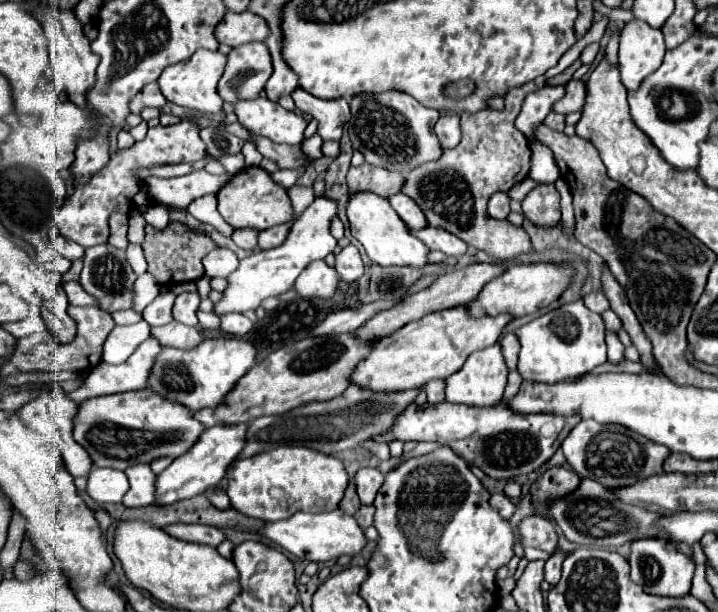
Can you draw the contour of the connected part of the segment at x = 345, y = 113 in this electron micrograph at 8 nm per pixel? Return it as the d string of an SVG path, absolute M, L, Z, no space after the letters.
M297 87L291 93L295 105L317 119L317 133L323 141L339 141L343 125L349 121L349 103L345 99L319 99Z

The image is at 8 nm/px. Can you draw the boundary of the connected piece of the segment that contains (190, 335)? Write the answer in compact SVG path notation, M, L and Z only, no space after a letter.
M171 321L163 327L153 327L151 337L155 337L161 345L171 345L181 349L195 347L197 343L201 343L201 339L205 339L201 327L187 327L179 321Z

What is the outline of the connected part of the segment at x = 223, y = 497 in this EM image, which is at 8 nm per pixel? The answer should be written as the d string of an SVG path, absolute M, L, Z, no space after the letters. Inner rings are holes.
M215 489L213 493L211 493L211 497L209 497L209 501L217 507L217 509L229 509L231 505L229 505L229 497L227 497L227 493L223 491L223 489Z

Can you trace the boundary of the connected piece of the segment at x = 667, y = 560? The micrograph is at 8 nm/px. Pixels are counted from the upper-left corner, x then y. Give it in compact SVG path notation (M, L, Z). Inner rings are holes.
M641 537L631 541L631 555L629 555L629 565L631 565L631 579L643 587L643 591L649 591L653 595L687 595L691 589L691 579L693 579L693 563L687 555L677 551L677 547L661 537Z

